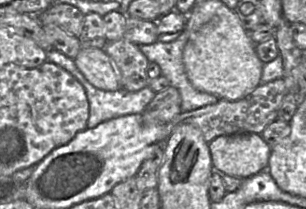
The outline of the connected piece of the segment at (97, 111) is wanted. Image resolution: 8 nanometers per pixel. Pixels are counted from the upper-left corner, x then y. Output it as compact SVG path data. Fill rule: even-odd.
M57 50L48 51L47 60L64 68L84 87L89 102L87 129L93 129L110 119L142 114L156 95L148 86L137 92L128 92L123 89L103 91L95 88L77 68L74 60Z

